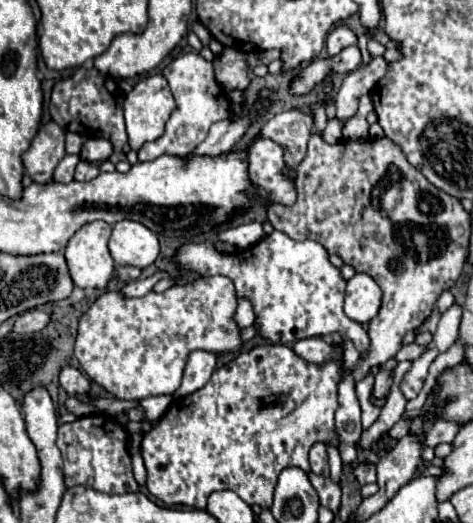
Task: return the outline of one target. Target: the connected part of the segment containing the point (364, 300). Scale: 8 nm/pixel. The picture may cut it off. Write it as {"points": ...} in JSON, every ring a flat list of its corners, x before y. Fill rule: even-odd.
{"points":[[356,273,352,279,348,279,344,313,352,321,366,325,370,319,376,317,380,303,382,303,382,291,370,275]]}

